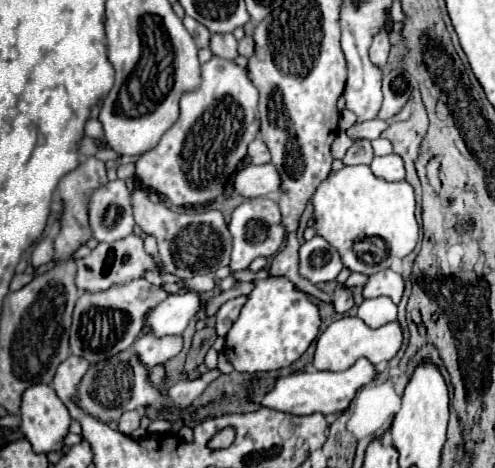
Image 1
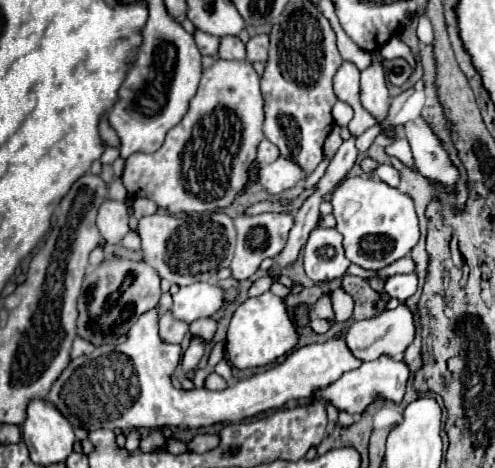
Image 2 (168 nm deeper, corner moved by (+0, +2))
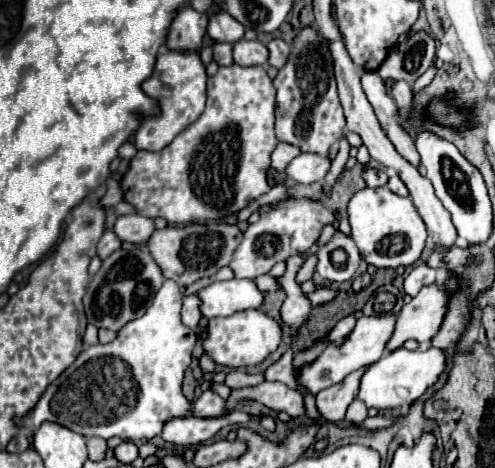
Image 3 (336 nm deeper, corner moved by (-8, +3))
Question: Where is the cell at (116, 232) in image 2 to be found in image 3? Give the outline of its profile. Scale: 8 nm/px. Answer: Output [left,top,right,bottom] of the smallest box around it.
[114,215,154,243]

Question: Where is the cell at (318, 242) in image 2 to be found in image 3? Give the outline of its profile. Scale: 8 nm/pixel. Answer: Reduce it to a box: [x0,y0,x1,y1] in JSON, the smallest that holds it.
[316,231,360,283]

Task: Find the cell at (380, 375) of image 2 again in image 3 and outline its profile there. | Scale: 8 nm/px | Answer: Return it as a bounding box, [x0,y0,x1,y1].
[356,347,444,409]

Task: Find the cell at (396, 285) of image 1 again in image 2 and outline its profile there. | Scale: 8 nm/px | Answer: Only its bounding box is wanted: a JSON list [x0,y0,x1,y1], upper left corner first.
[384,274,418,302]

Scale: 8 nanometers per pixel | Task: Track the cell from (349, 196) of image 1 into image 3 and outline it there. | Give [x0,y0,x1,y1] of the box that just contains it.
[348,185,426,267]

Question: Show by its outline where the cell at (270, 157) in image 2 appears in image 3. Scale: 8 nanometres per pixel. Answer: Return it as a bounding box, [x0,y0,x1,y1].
[272,143,300,171]

